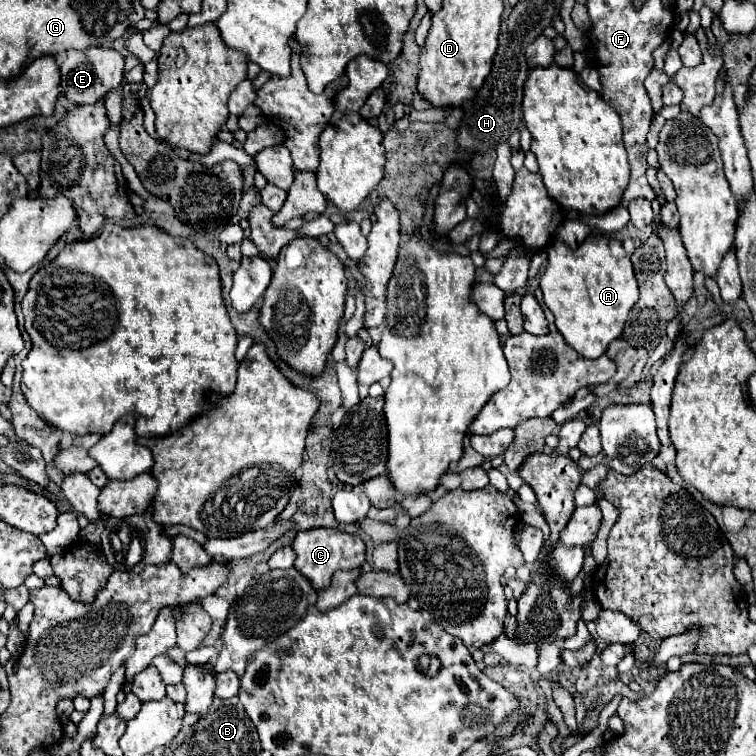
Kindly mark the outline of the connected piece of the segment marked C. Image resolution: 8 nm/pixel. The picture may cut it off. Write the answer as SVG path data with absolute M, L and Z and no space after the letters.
M307 529L297 531L293 539L293 549L297 553L295 569L311 581L315 591L329 587L335 571L351 571L359 569L365 563L365 543L359 537L349 533L341 533L337 529Z

